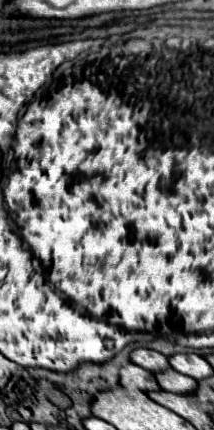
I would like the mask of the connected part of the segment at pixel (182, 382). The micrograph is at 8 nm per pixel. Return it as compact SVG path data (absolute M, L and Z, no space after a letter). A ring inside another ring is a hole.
M167 369L165 373L155 373L155 379L157 379L161 389L173 391L173 393L191 393L197 385L195 379L191 379L187 375L181 375L173 369Z

